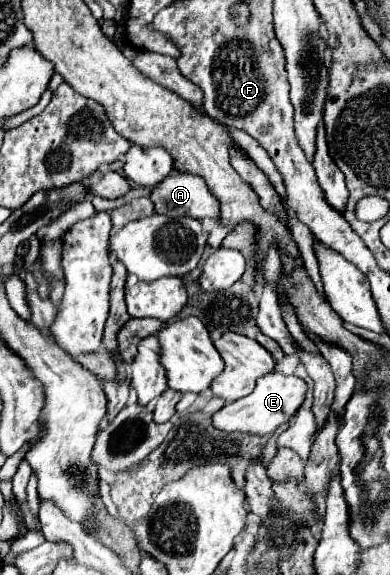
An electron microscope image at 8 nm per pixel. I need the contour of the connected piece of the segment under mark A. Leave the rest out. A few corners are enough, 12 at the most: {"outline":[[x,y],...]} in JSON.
{"outline":[[171,172],[151,194],[157,214],[219,222],[205,180]]}

